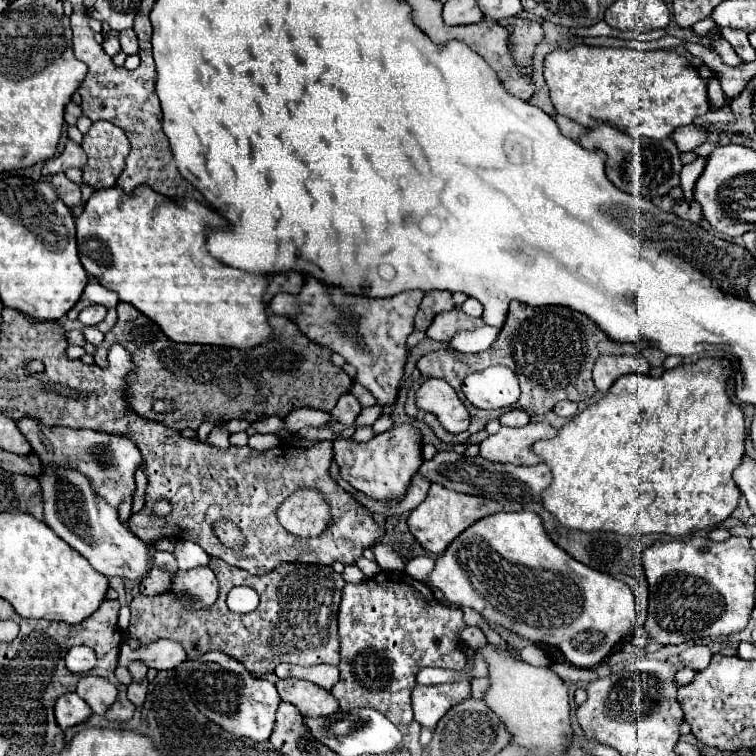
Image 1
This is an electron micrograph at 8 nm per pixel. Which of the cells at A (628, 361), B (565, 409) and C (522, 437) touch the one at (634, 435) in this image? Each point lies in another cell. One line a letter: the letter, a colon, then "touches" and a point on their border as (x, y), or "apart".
A: touches (625, 374)
B: touches (570, 417)
C: touches (542, 439)

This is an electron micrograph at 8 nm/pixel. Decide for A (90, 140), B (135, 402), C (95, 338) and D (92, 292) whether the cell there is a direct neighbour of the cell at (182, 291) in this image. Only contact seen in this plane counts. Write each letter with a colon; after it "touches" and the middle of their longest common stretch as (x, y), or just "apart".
A: touches (105, 188)
B: touches (199, 343)
C: apart
D: touches (102, 284)

